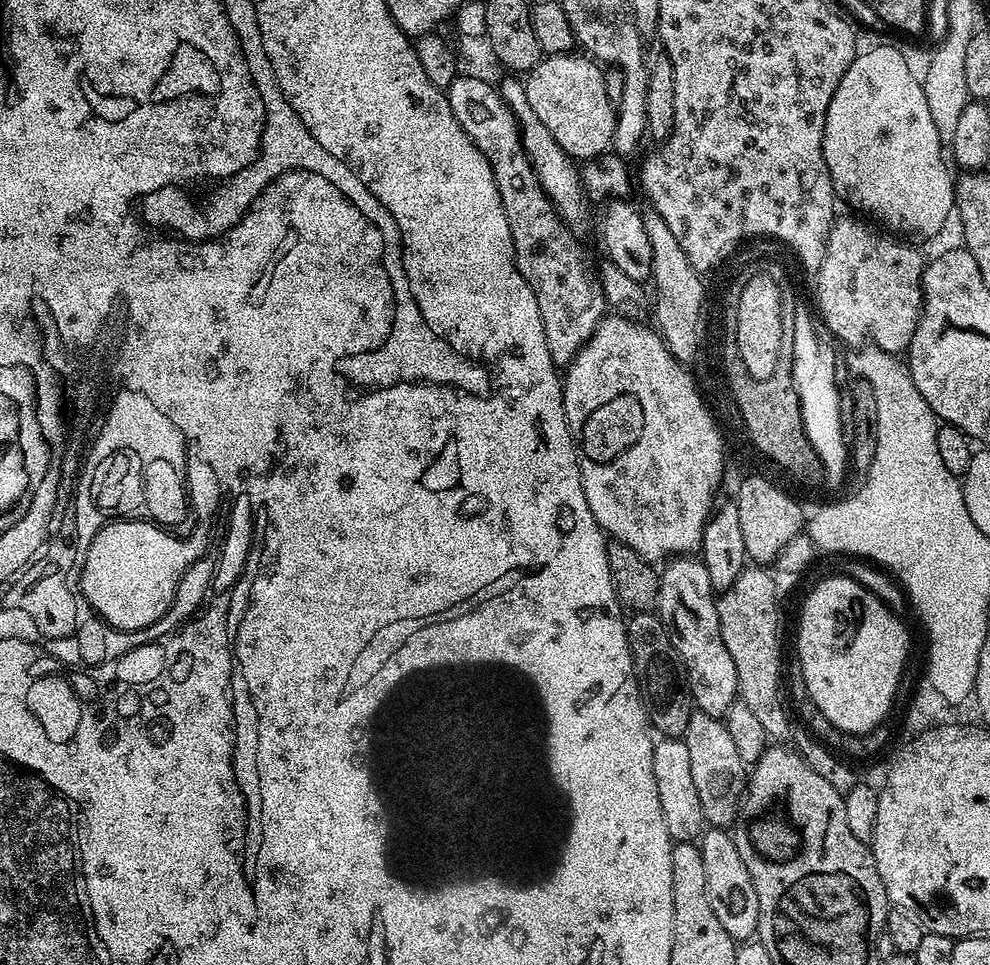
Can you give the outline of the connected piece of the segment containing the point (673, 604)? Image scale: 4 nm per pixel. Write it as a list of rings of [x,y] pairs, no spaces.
[[[672,558],[663,568],[659,573],[656,608],[660,621],[667,626],[674,642],[674,650],[678,650],[684,659],[684,672],[688,676],[693,705],[699,711],[723,718],[728,715],[730,706],[737,703],[739,680],[734,660],[723,641],[718,598],[710,582],[710,574],[706,574],[704,561],[699,558]]]

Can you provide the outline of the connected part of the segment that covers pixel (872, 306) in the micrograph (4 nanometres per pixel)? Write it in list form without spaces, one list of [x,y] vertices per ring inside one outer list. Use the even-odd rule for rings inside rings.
[[[837,219],[828,232],[826,254],[822,258],[819,275],[820,295],[814,300],[824,305],[826,313],[832,314],[829,324],[844,336],[847,346],[863,346],[867,343],[893,354],[900,354],[912,341],[920,309],[924,307],[924,270],[926,256],[908,244],[899,244],[899,239],[875,232],[860,220]]]

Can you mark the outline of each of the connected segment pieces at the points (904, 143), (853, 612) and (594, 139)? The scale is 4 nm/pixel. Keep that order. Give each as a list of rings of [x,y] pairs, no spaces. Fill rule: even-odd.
[[[888,44],[868,48],[865,52],[863,49],[857,54],[846,74],[842,74],[842,82],[838,82],[838,90],[834,90],[834,98],[830,98],[830,106],[826,110],[824,157],[830,170],[833,193],[843,203],[845,200],[850,207],[865,212],[860,213],[865,217],[877,216],[889,233],[936,236],[956,207],[954,176],[948,173],[949,161],[945,149],[943,152],[940,147],[942,141],[930,119],[924,85],[921,77],[912,73],[907,58]]]
[[[848,574],[818,581],[805,598],[800,608],[800,629],[796,632],[796,652],[800,655],[798,676],[805,684],[808,697],[822,710],[836,732],[862,735],[888,720],[888,711],[896,700],[896,691],[904,676],[904,663],[908,660],[908,632],[900,619],[874,593],[864,589]]]
[[[563,52],[557,56],[544,56],[527,73],[524,89],[534,114],[538,114],[542,126],[554,134],[554,142],[558,142],[573,160],[592,162],[612,148],[618,110],[610,106],[606,96],[605,69],[591,55],[576,55]]]

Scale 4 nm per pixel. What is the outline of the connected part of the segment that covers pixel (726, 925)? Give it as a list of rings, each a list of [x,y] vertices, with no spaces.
[[[709,827],[701,835],[698,847],[702,854],[702,866],[706,870],[706,898],[710,898],[710,910],[714,910],[722,930],[726,930],[733,941],[751,941],[757,935],[758,893],[754,891],[754,882],[750,878],[750,870],[746,870],[746,862],[742,862],[742,854],[738,854],[733,833]]]

